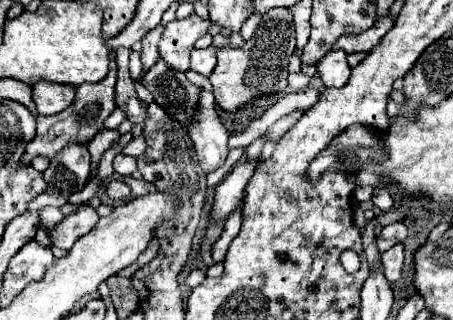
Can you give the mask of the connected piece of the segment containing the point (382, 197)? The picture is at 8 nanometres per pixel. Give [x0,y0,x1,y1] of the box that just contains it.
[373,188,393,212]

